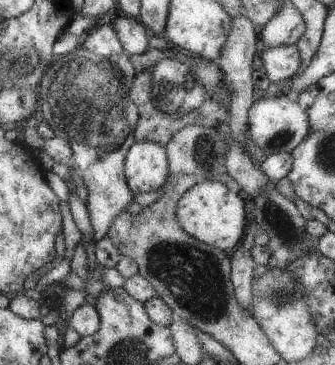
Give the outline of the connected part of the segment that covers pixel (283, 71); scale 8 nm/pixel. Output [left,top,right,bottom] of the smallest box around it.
[260,45,302,86]

